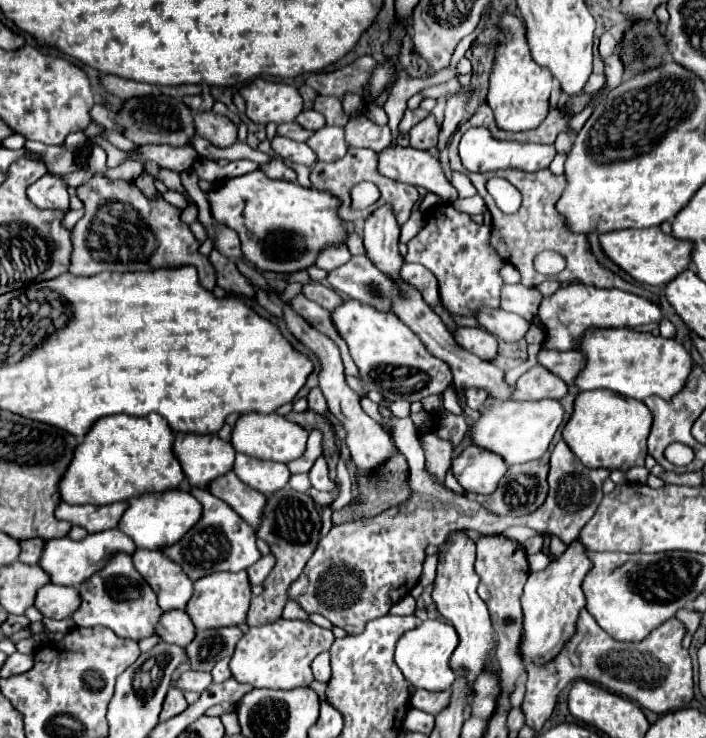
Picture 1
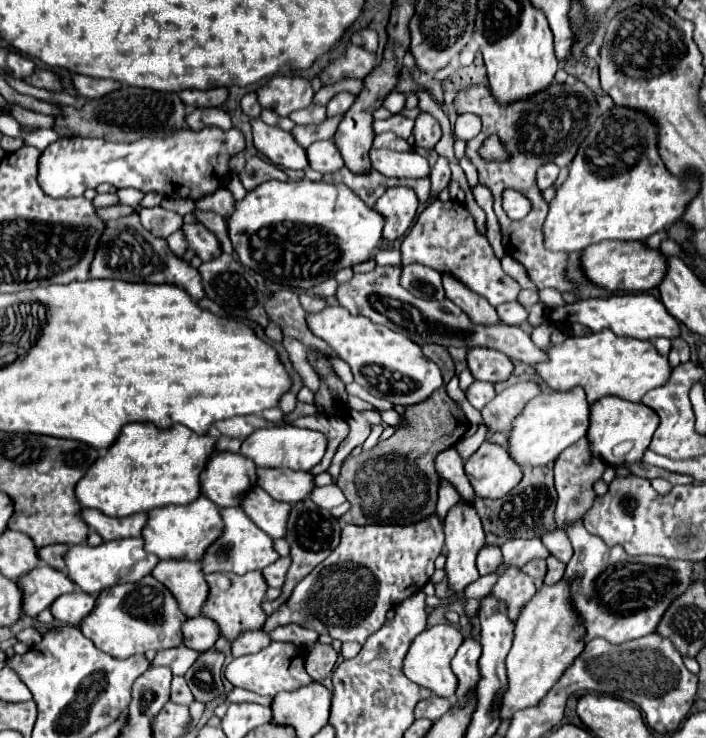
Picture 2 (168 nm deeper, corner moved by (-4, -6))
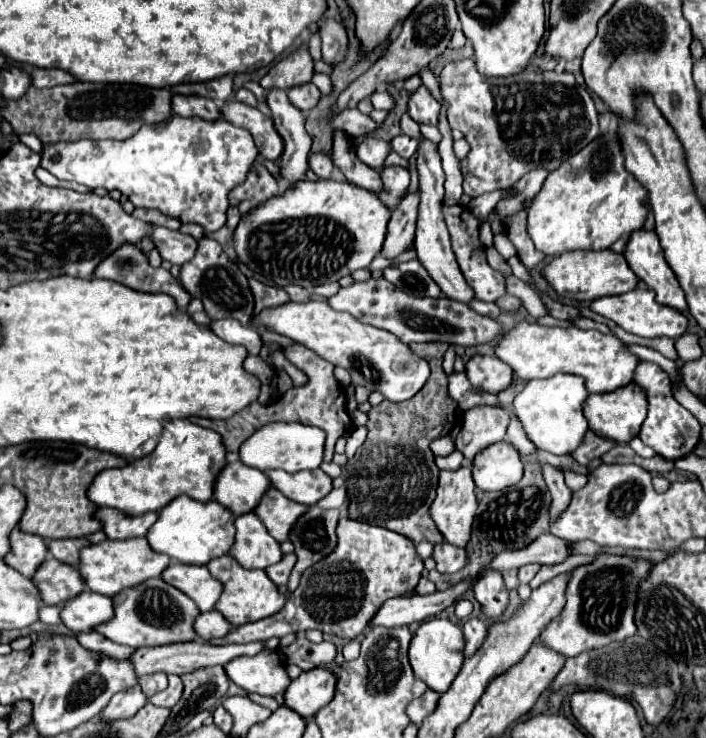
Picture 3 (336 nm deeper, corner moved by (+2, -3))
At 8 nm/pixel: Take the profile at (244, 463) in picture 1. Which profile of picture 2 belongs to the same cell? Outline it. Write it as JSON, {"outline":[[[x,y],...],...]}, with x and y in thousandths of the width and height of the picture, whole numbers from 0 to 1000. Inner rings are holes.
{"outline":[[[365,634],[365,659],[397,680],[425,680],[436,675],[445,661],[445,645],[419,637]]]}

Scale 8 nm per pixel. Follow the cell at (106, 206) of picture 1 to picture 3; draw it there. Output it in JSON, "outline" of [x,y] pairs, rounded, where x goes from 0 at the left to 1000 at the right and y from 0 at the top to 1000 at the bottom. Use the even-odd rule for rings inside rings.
{"outline":[[[178,329],[178,335],[170,335],[167,340],[161,340],[161,346],[156,346],[153,351],[147,351],[142,359],[139,359],[139,367],[133,370],[136,375],[142,378],[156,378],[156,381],[164,381],[164,383],[173,383],[190,394],[201,394],[201,397],[235,397],[241,400],[246,408],[249,408],[249,416],[252,421],[263,421],[266,411],[269,411],[269,400],[263,400],[263,394],[258,394],[258,386],[252,383],[252,378],[246,378],[241,373],[241,367],[235,364],[215,364],[207,346],[198,340],[198,335],[184,335]]]}

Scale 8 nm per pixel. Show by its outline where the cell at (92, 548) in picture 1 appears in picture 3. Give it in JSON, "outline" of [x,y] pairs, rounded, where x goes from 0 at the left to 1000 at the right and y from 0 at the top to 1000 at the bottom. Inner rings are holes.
{"outline":[[[187,728],[187,730],[176,730],[176,733],[150,730],[144,736],[119,741],[116,752],[113,752],[110,774],[127,801],[161,809],[164,804],[170,804],[176,798],[204,790],[207,785],[227,782],[238,766],[241,766],[241,755],[215,747],[207,728]]]}

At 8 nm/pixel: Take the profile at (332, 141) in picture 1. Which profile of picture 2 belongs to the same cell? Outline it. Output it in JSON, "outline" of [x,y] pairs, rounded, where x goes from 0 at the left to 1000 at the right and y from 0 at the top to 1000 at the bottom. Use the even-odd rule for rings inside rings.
{"outline":[[[456,190],[456,192],[445,192],[442,198],[433,201],[436,209],[436,220],[439,228],[445,228],[448,233],[476,233],[487,225],[487,214],[482,211],[473,190]]]}

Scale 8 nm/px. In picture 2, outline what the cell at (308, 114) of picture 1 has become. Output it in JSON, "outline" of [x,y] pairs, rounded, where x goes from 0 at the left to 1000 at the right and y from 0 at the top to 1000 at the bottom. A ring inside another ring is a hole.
{"outline":[[[439,141],[431,149],[419,149],[411,154],[411,163],[416,168],[456,168],[462,163],[462,146],[459,144],[445,144]]]}

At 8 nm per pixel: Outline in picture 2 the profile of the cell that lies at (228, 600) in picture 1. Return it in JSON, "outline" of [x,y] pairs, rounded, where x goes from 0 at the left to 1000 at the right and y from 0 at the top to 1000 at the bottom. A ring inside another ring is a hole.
{"outline":[[[351,775],[346,780],[334,780],[334,778],[295,778],[292,789],[297,794],[297,805],[295,813],[289,816],[289,827],[286,835],[303,840],[312,851],[312,859],[329,870],[340,856],[346,854],[371,854],[377,835],[368,827],[368,816],[374,813],[374,802],[377,802],[377,789],[371,783],[368,775]]]}

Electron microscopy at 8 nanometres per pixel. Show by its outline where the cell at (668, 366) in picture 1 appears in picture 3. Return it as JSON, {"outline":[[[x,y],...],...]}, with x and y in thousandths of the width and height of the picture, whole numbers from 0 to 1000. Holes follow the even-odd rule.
{"outline":[[[737,435],[722,449],[717,449],[705,459],[700,478],[708,489],[720,492],[742,516],[776,514],[788,505],[810,505],[830,514],[830,527],[836,533],[861,533],[884,524],[895,516],[898,497],[904,495],[904,484],[890,478],[887,467],[873,454],[827,449],[819,443],[771,443],[748,435]]]}

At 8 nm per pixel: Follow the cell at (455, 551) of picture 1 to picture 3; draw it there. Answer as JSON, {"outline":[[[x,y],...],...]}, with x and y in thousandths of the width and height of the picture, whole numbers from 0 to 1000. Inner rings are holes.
{"outline":[[[654,630],[646,638],[623,638],[623,657],[620,657],[620,671],[609,687],[609,698],[620,714],[620,720],[629,725],[629,730],[646,741],[660,741],[666,730],[666,711],[674,698],[674,657],[669,649],[669,636],[663,630]]]}

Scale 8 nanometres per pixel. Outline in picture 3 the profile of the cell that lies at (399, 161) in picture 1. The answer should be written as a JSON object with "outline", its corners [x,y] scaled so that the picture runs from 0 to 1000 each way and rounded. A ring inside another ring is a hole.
{"outline":[[[518,183],[504,191],[504,210],[516,224],[521,224],[527,229],[538,229],[550,210],[550,194],[535,186]]]}

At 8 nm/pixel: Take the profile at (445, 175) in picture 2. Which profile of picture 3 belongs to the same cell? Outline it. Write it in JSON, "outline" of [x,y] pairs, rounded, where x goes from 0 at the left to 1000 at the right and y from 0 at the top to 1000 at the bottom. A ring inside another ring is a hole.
{"outline":[[[581,262],[567,272],[567,278],[555,289],[547,329],[541,335],[541,348],[547,351],[552,351],[552,346],[564,348],[567,343],[584,335],[589,310],[589,286],[592,286],[592,262]]]}

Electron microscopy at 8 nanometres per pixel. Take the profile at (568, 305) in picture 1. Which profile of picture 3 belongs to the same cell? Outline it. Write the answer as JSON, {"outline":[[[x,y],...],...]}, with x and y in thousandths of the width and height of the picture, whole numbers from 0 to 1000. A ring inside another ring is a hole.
{"outline":[[[895,392],[884,400],[870,400],[870,402],[850,402],[841,405],[836,419],[864,435],[870,435],[873,440],[878,440],[881,446],[887,446],[890,451],[907,454],[907,457],[949,457],[949,459],[960,459],[963,454],[972,451],[975,443],[975,432],[969,430],[969,424],[963,424],[955,416],[946,413],[932,413],[932,408],[926,405],[926,394],[924,392]]]}

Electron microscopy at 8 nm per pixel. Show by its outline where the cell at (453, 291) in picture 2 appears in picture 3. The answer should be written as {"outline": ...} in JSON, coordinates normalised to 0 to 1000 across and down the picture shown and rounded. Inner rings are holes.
{"outline":[[[595,183],[592,191],[595,194],[592,194],[589,232],[592,232],[592,245],[595,245],[595,253],[592,253],[595,278],[592,278],[586,337],[592,343],[592,354],[603,362],[609,375],[620,383],[626,397],[635,405],[649,405],[654,411],[663,411],[666,405],[671,405],[671,397],[666,394],[666,389],[660,389],[660,381],[657,381],[657,375],[652,370],[652,362],[643,351],[643,343],[640,343],[640,335],[637,335],[637,318],[635,318],[629,291],[626,291],[626,280],[629,280],[629,232],[626,232],[623,207],[620,207],[620,199],[615,194],[609,194],[606,188],[601,188],[598,183]]]}

